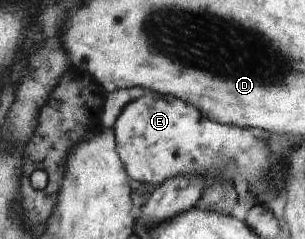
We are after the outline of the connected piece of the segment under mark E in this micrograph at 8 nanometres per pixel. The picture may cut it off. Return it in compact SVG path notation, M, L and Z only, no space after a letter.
M146 90L139 99L124 107L113 130L117 133L118 156L124 163L124 169L135 182L152 184L154 187L165 184L167 180L178 175L202 175L206 188L214 181L235 182L242 178L250 185L258 185L262 175L272 166L272 155L268 146L262 139L254 137L248 128L218 124L206 118L194 105L151 90Z

